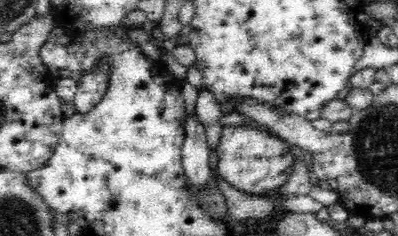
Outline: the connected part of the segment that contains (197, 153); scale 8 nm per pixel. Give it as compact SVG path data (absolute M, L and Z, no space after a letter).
M186 115L183 120L186 138L182 144L182 165L188 178L188 183L195 190L207 190L211 180L211 166L209 154L211 150L207 144L206 128L197 116Z

